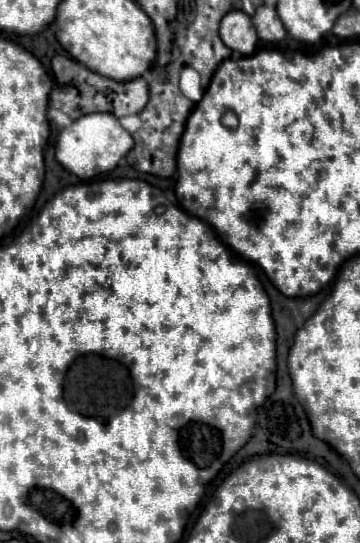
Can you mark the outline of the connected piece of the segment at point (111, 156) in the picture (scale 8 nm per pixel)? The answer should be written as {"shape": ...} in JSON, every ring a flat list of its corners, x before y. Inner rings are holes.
{"shape":[[85,114,71,128,61,130,55,146,57,162,79,178,93,178,111,172,119,160,133,148,131,134,121,126,115,114]]}

